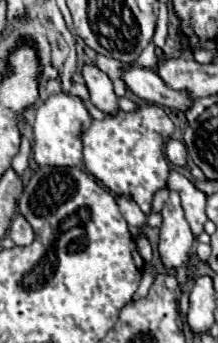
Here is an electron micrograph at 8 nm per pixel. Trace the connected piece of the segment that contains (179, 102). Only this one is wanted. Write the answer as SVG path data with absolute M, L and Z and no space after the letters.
M131 65L129 69L121 69L121 77L125 81L125 87L137 95L139 99L161 105L161 107L175 107L185 111L191 105L191 99L187 93L177 93L169 89L153 69L143 69L137 65Z

